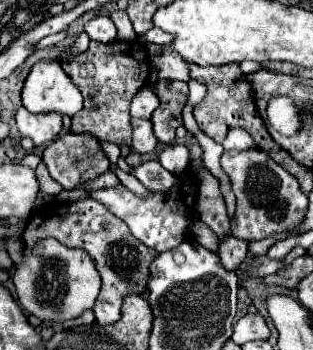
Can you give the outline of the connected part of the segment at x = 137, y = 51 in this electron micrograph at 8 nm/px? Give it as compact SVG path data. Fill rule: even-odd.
M91 42L89 50L75 56L69 64L63 64L67 76L73 80L73 84L83 94L83 110L71 118L71 132L89 132L97 136L101 142L113 142L117 146L127 144L131 140L131 116L129 116L129 104L137 90L141 90L147 84L149 78L149 58L141 44L129 44L129 42L111 42L111 44L97 44Z

